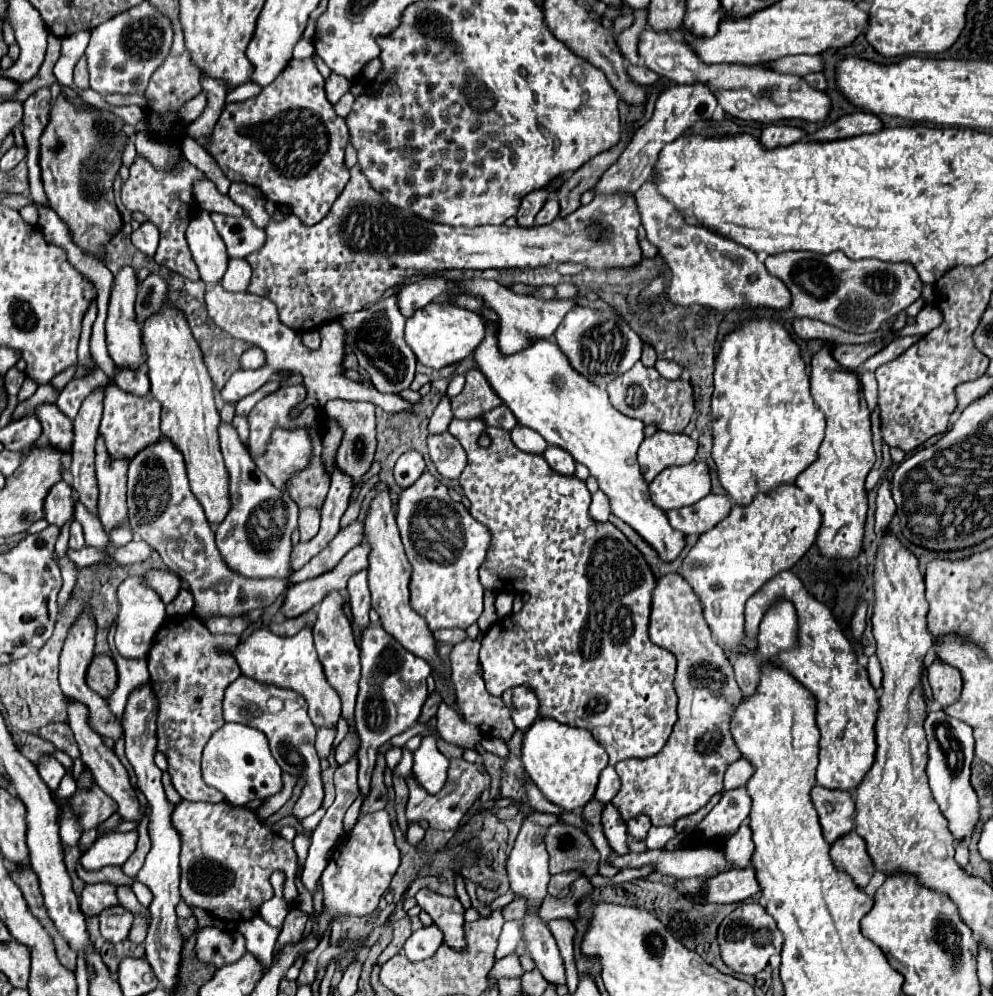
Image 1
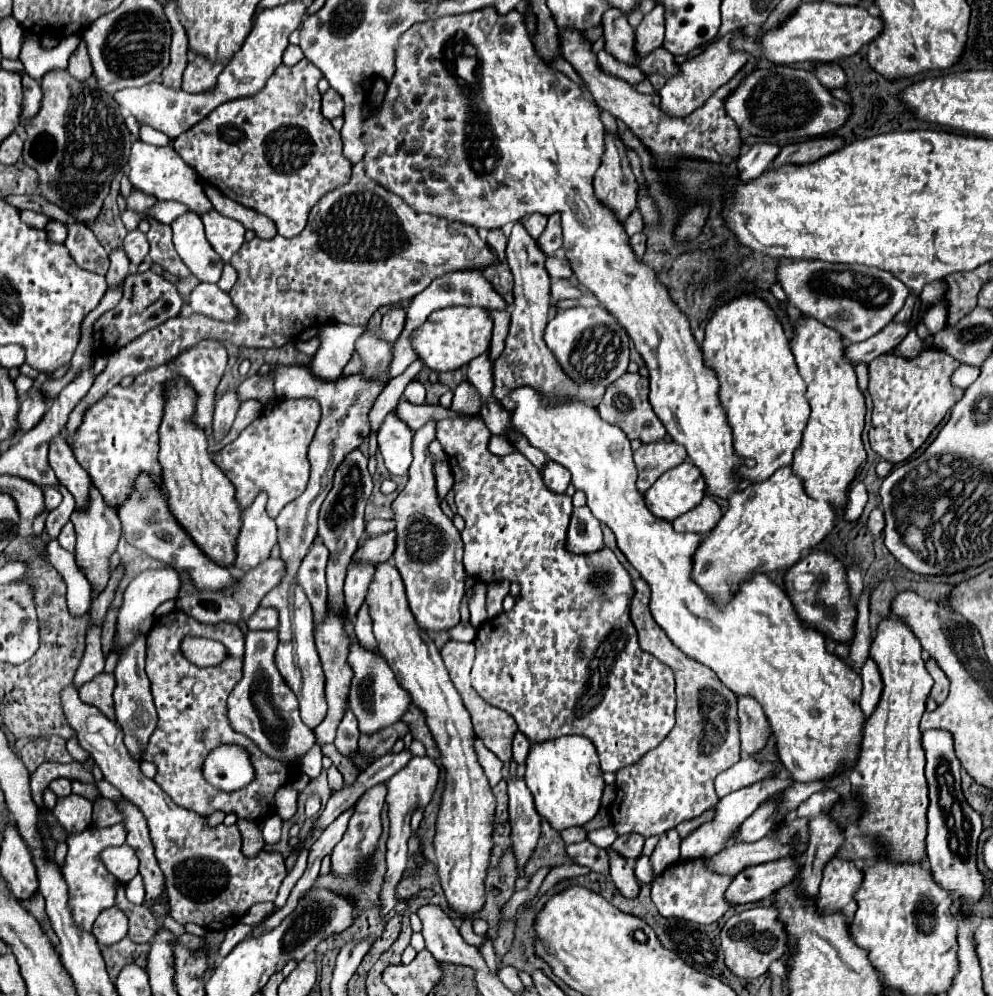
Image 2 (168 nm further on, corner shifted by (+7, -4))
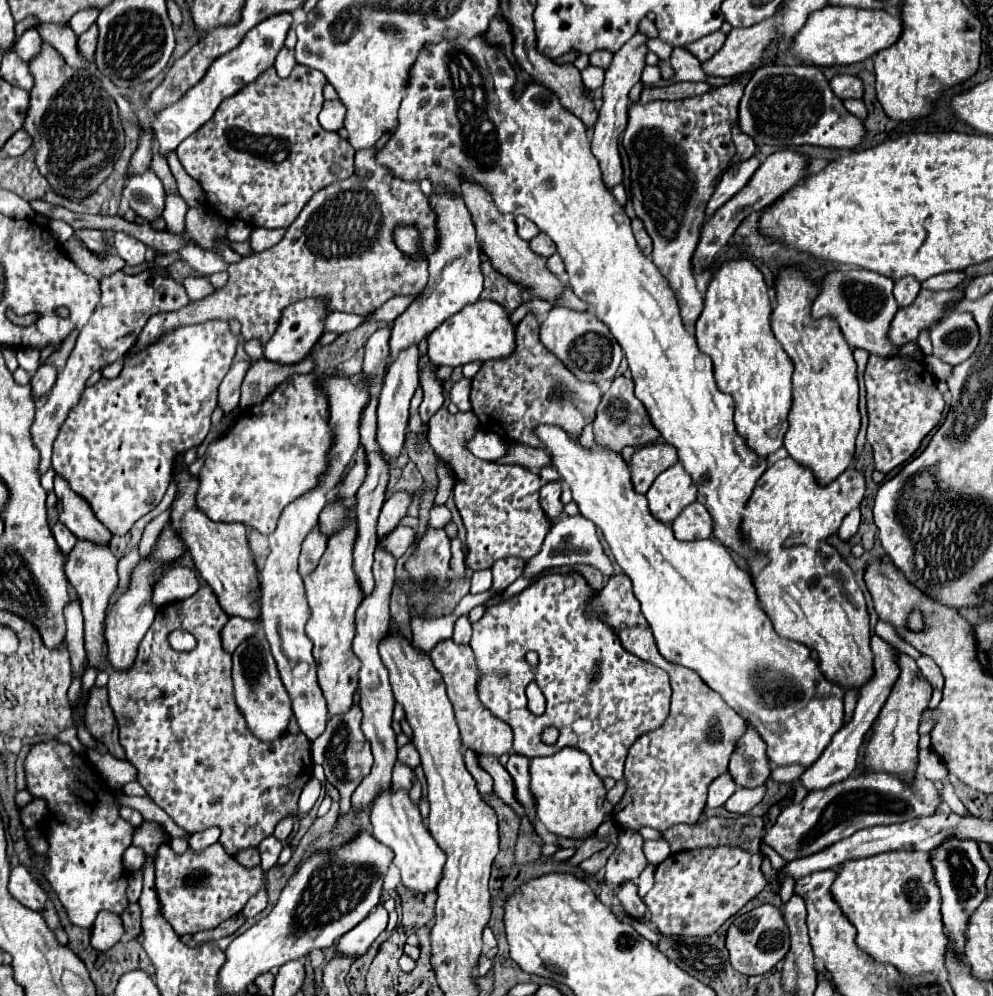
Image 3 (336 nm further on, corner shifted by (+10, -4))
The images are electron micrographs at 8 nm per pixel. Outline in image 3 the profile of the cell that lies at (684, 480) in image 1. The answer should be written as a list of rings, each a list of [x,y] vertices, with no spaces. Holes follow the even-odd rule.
[[[678,464],[664,470],[646,492],[650,512],[660,522],[674,522],[674,518],[692,502],[696,502],[696,484]]]

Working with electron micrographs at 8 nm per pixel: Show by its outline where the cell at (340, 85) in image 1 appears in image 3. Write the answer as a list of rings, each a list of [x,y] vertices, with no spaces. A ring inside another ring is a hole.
[[[326,100],[324,106],[322,106],[322,112],[318,116],[320,124],[330,130],[330,132],[336,132],[338,128],[342,128],[342,122],[344,122],[344,106],[340,100]]]

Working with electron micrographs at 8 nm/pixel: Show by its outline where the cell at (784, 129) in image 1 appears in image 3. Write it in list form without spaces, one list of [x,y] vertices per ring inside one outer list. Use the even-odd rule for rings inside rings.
[[[752,156],[752,158],[744,160],[744,162],[736,162],[736,166],[732,166],[732,170],[728,170],[722,176],[720,184],[716,186],[716,192],[712,194],[712,198],[708,202],[708,208],[706,208],[708,218],[748,184],[748,180],[758,170],[758,166],[760,166],[760,160],[756,156]]]

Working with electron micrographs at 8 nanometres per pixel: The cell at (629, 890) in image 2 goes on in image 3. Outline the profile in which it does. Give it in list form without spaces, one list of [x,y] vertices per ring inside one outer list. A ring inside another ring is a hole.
[[[624,882],[624,886],[620,886],[620,890],[616,890],[616,896],[630,916],[634,916],[634,918],[646,916],[644,900],[638,896],[638,886],[634,882]]]

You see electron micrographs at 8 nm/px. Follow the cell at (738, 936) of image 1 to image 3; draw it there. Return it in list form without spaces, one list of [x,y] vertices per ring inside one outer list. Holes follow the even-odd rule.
[[[764,904],[746,914],[734,918],[726,934],[726,948],[730,952],[732,968],[736,968],[744,976],[758,976],[766,974],[772,966],[776,966],[788,952],[788,926],[778,908]]]

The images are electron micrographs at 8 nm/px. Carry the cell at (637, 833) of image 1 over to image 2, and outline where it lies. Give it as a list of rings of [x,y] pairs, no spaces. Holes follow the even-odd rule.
[[[623,834],[613,842],[611,850],[627,860],[637,860],[641,856],[643,842],[645,842],[645,838],[641,834]]]

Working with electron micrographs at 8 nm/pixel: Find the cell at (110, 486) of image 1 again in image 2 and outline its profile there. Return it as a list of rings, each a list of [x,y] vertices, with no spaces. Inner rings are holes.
[[[91,486],[91,506],[87,506],[87,514],[71,514],[71,522],[77,534],[77,548],[75,548],[77,566],[89,580],[93,592],[103,592],[111,576],[109,558],[117,550],[117,542],[121,536],[121,522],[117,518],[117,512],[111,506],[107,506],[103,502],[103,496]]]

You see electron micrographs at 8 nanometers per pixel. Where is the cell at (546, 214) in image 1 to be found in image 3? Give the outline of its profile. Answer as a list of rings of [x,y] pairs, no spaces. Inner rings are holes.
[[[516,216],[516,226],[518,226],[518,234],[524,240],[532,240],[540,230],[536,230],[536,224],[524,216]]]

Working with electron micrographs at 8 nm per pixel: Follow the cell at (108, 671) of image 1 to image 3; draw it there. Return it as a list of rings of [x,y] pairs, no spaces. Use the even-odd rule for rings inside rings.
[[[94,686],[88,692],[86,704],[84,704],[84,722],[90,734],[102,742],[108,752],[120,760],[124,760],[124,748],[118,742],[118,726],[116,716],[108,704],[108,690]]]

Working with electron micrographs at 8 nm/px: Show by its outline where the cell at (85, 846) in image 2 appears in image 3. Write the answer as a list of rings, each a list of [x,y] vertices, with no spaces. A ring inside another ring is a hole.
[[[56,740],[36,744],[30,750],[30,754],[24,762],[24,768],[26,768],[28,790],[32,792],[34,798],[44,798],[48,802],[48,808],[50,808],[50,822],[46,826],[50,850],[46,852],[48,866],[44,868],[44,874],[46,874],[52,890],[58,894],[64,910],[68,912],[70,922],[74,926],[90,928],[100,910],[122,914],[122,910],[128,906],[128,900],[126,900],[128,874],[124,872],[120,862],[122,862],[124,850],[132,842],[132,830],[134,828],[132,828],[132,824],[128,824],[126,820],[120,818],[118,806],[114,804],[114,800],[108,792],[108,786],[102,780],[92,780],[98,776],[84,762],[84,758],[74,754],[68,744],[60,744]]]

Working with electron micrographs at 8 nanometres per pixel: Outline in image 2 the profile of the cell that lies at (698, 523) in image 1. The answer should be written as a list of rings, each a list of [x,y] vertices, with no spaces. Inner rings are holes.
[[[705,496],[701,500],[701,504],[697,504],[693,510],[689,510],[683,516],[675,518],[673,520],[673,528],[677,532],[707,534],[707,532],[711,532],[717,526],[719,520],[721,520],[721,508],[719,508],[719,504],[713,498]]]

